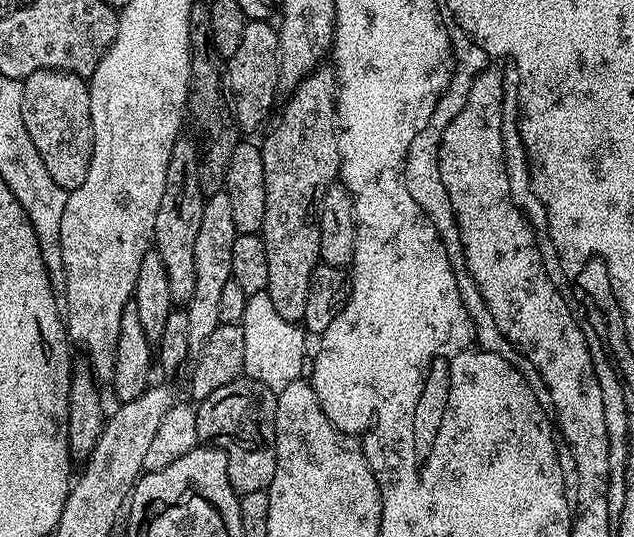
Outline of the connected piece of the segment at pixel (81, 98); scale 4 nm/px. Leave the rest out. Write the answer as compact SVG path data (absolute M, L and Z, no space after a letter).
M38 70L33 72L28 78L22 79L23 99L21 100L21 116L25 120L25 129L29 131L29 140L33 140L33 148L41 152L41 160L45 164L45 169L49 176L53 176L53 184L57 184L65 191L73 191L81 188L85 184L85 176L89 172L89 160L91 159L91 145L93 144L93 124L91 123L91 113L89 112L89 96L91 95L88 83L76 74L69 74L66 70Z

